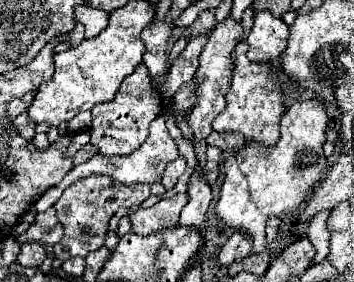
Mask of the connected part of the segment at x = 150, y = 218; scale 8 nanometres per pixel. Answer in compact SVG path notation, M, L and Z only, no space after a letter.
M178 193L172 199L162 199L150 209L136 209L130 213L132 231L138 235L152 235L162 229L170 229L178 225L178 217L182 207L188 203L186 193Z

